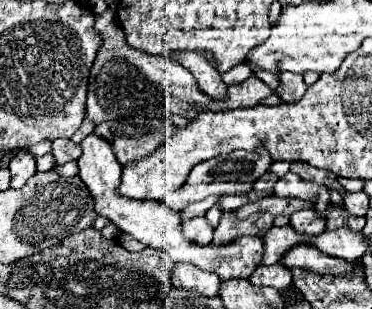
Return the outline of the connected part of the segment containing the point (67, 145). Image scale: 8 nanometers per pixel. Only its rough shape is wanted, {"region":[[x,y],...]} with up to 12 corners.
{"region":[[55,139],[51,155],[55,165],[77,161],[81,147],[71,139]]}

